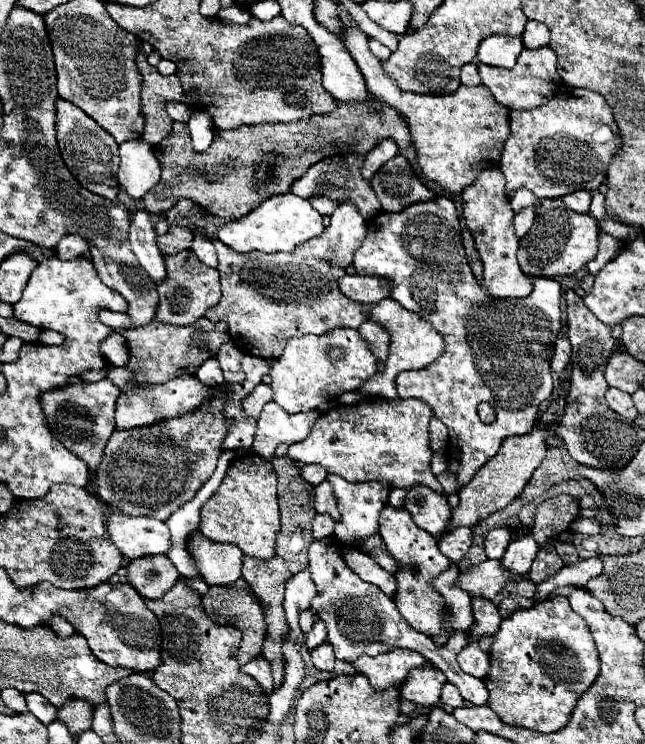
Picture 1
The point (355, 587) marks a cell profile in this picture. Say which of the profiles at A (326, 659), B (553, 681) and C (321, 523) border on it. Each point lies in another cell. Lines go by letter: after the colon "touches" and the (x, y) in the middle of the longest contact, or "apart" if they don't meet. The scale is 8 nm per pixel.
A: touches (332, 648)
B: touches (487, 690)
C: touches (324, 538)

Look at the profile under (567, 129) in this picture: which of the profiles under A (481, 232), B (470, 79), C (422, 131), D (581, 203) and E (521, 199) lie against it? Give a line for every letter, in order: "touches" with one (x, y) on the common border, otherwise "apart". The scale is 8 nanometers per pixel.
A: touches (505, 182)
B: apart
C: touches (505, 139)
D: touches (576, 191)
E: touches (526, 189)

